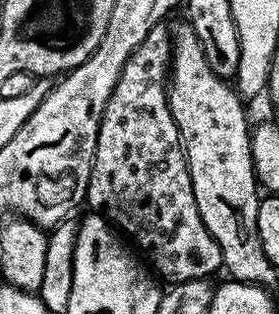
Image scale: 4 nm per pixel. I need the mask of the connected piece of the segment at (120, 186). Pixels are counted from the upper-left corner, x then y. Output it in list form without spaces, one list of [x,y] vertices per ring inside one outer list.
[[[163,23],[155,25],[153,31],[145,35],[143,42],[125,63],[117,79],[117,87],[113,87],[113,95],[109,95],[109,103],[105,103],[85,201],[87,205],[91,204],[94,212],[106,217],[116,230],[122,231],[128,238],[131,236],[139,244],[138,252],[164,282],[178,283],[210,278],[210,273],[223,269],[223,260],[221,247],[217,247],[197,211],[197,199],[193,195],[193,183],[187,170],[187,155],[183,152],[177,123],[173,123],[173,115],[169,111],[167,87],[173,37],[165,26]]]

